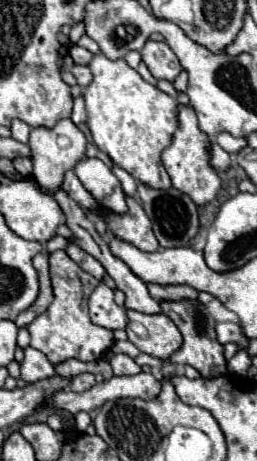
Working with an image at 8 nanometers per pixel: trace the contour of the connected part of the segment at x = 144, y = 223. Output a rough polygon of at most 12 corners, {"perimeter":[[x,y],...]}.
{"perimeter":[[135,198],[125,216],[107,216],[107,228],[143,252],[161,246]]}

